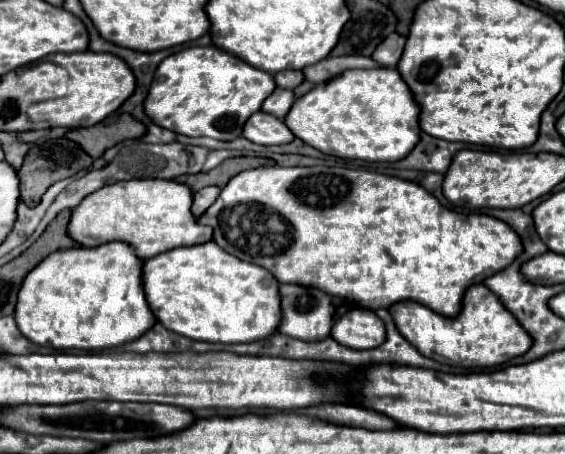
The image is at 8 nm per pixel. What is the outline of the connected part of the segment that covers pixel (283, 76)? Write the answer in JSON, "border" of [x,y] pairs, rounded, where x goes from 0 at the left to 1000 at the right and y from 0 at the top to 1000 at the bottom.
{"border":[[[499,154],[499,159],[485,163],[485,181],[488,181],[492,194],[510,194],[510,198],[517,198],[517,194],[524,194],[535,176],[538,176],[538,167],[535,167],[531,154]]]}

